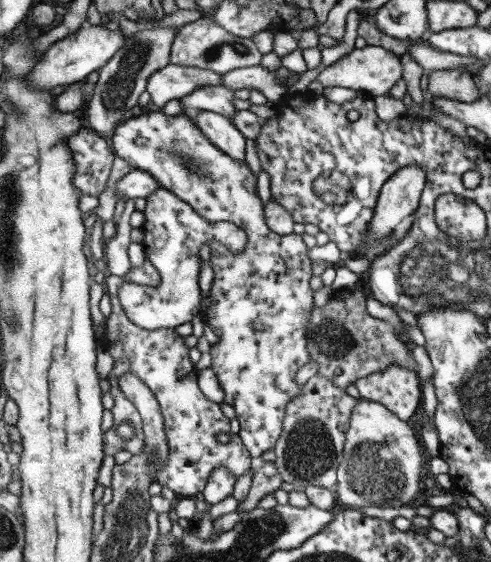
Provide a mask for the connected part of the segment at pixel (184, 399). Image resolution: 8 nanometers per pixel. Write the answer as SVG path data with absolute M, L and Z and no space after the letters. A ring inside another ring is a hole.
M107 288L105 292L111 298L112 311L106 319L102 339L109 343L109 354L114 360L113 369L107 378L109 393L114 401L111 412L115 421L113 428L104 433L104 453L115 455L119 451L129 451L132 455L137 455L144 446L142 418L135 404L124 396L119 387L118 377L129 372L145 382L161 407L170 454L168 462L156 472L156 482L159 485L169 487L176 494L194 497L205 489L210 473L216 467L225 466L237 478L249 471L252 456L243 445L240 435L231 433L230 420L223 415L219 404L209 401L200 390L199 371L189 359L190 348L185 345L185 338L173 329L149 332L140 328L127 318L122 301L117 299L117 289ZM123 421L133 427L133 437L127 441L123 441L115 432L115 428ZM221 438L227 439L227 443L221 443Z

